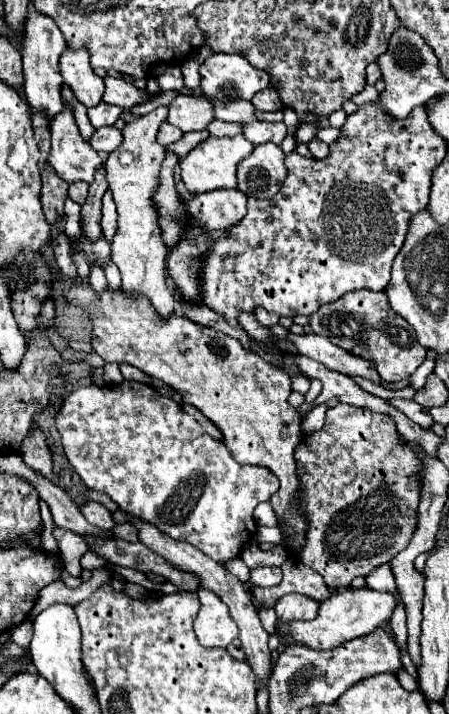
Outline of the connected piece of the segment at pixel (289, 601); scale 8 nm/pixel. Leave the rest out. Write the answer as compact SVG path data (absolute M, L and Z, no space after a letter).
M290 593L290 595L284 595L282 599L278 599L274 611L276 611L278 623L288 625L292 621L316 619L318 607L320 607L318 601L304 597L304 595L298 595L298 593Z

